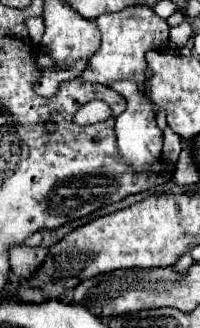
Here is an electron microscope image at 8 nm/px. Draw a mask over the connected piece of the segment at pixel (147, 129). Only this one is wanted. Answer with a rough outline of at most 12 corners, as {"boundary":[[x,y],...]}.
{"boundary":[[133,81],[111,89],[127,101],[115,119],[119,159],[137,173],[159,161],[163,133]]}

